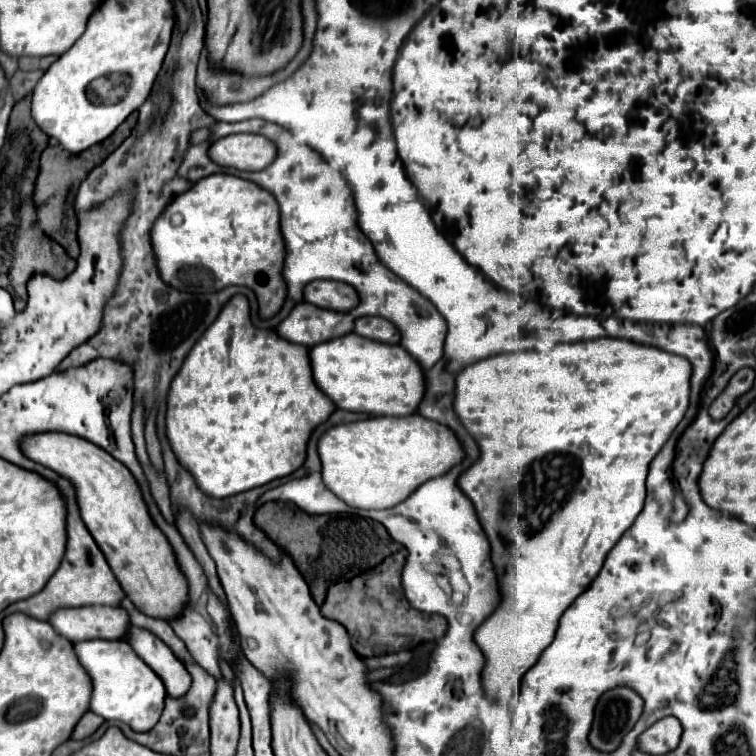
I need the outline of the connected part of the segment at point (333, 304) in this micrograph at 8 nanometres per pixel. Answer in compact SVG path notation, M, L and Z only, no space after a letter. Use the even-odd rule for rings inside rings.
M313 280L305 288L305 300L337 312L349 312L359 304L359 294L353 286L337 280Z

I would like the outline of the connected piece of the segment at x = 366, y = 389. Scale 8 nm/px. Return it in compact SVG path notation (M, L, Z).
M347 334L329 342L321 342L311 348L311 368L317 386L337 404L341 410L349 412L367 412L373 416L409 416L417 410L421 394L425 394L425 374L417 360L405 352L401 344L383 344L357 334Z

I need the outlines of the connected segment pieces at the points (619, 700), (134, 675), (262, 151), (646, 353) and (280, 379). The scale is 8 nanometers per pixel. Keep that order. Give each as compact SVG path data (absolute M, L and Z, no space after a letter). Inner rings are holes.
M615 688L603 694L595 708L589 742L599 752L619 748L623 736L635 726L643 710L643 700L631 688Z
M85 640L75 644L75 652L93 680L91 712L105 720L121 720L135 732L149 732L159 722L167 698L165 686L137 652L131 650L127 640Z
M231 134L217 140L211 146L209 156L221 166L253 172L269 166L277 156L277 148L269 138L259 134Z
M595 338L595 340L585 340L585 342L573 342L573 344L557 344L555 348L545 350L545 352L527 350L527 352L489 356L481 362L469 364L457 376L455 412L481 450L479 460L467 472L461 474L459 488L475 504L483 530L489 536L491 558L493 558L493 564L499 576L501 594L503 594L503 602L499 604L499 608L475 632L475 642L479 644L479 648L483 650L487 658L487 664L483 670L483 676L485 676L483 688L499 704L507 704L509 698L517 692L517 686L523 674L537 662L541 650L545 650L553 642L561 614L571 606L571 602L581 592L587 590L591 580L599 574L609 550L617 544L623 532L635 522L637 514L643 510L645 478L649 474L649 464L659 454L659 450L665 446L665 442L669 440L669 436L673 434L677 424L683 420L689 408L689 394L691 394L689 378L691 378L691 364L687 362L687 358L669 354L655 346L635 344L623 338Z
M237 294L193 346L171 384L167 398L167 436L199 488L215 498L227 498L293 474L305 462L311 430L323 424L333 410L333 402L309 378L309 348L285 338L281 340L275 330L255 328L249 316L249 300Z

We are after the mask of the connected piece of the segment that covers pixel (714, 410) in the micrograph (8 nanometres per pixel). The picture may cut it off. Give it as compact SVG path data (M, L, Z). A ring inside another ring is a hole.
M715 400L709 408L709 414L713 420L721 420L733 406L735 406L737 400Z

